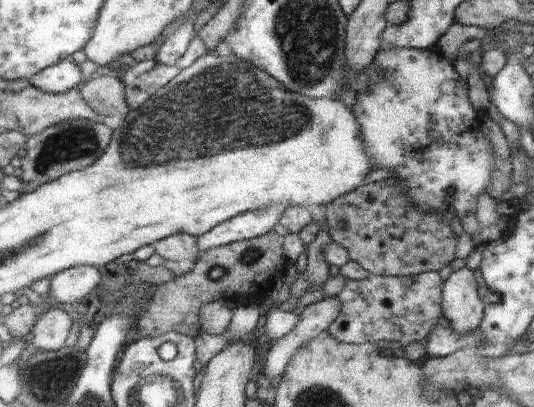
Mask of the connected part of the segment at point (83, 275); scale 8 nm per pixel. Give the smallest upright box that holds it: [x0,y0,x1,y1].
[50,265,103,303]

